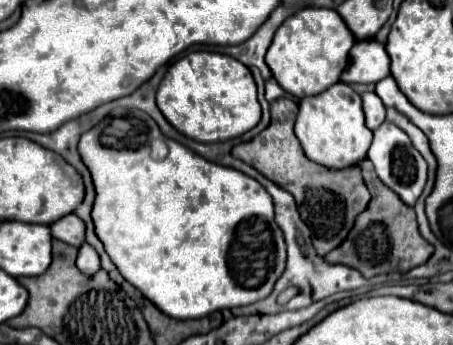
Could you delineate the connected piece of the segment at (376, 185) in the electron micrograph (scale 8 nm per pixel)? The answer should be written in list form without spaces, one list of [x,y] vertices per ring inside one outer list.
[[[368,158],[360,162],[360,168],[362,168],[364,182],[372,194],[372,200],[368,208],[356,218],[356,224],[348,234],[348,238],[338,248],[328,252],[324,258],[330,264],[348,264],[350,268],[356,268],[366,278],[388,274],[388,272],[408,272],[414,266],[424,264],[432,256],[434,246],[426,242],[418,232],[414,208],[406,206],[392,190],[388,190],[388,186],[380,182]]]

